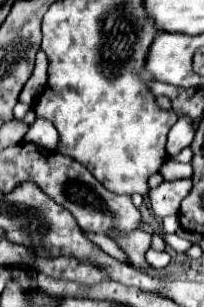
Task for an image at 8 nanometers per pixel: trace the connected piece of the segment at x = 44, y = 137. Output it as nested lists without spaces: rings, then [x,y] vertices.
[[[41,117],[35,119],[35,123],[31,125],[29,133],[25,135],[25,141],[33,141],[35,145],[41,145],[49,151],[57,151],[57,145],[59,145],[59,133],[57,129],[53,127],[51,121],[45,121]]]

